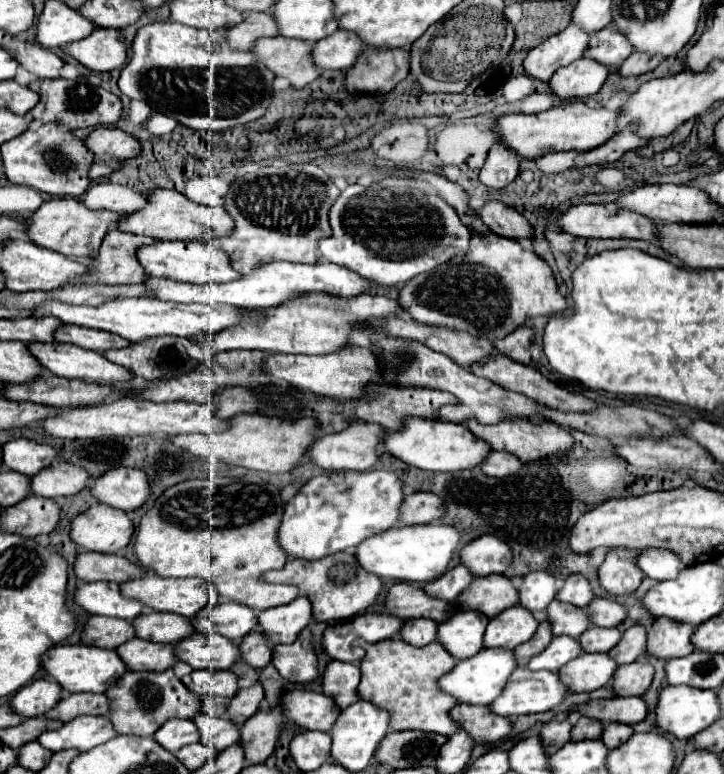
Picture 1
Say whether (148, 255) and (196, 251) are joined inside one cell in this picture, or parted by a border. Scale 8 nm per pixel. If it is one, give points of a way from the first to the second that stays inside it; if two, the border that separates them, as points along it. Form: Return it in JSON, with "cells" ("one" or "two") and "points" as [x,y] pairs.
{"cells":"one","points":[[165,249],[182,255]]}

